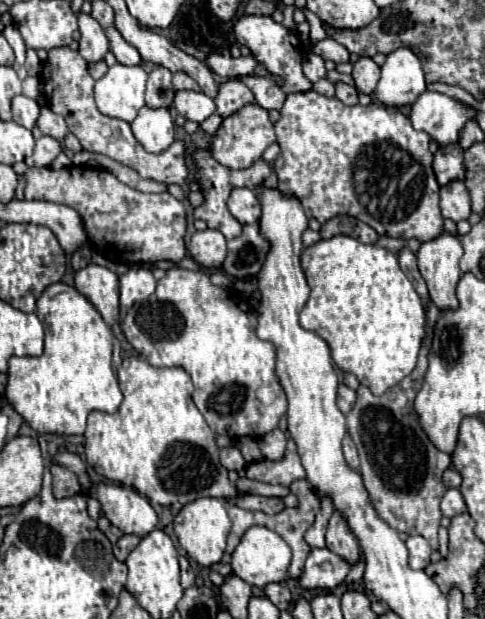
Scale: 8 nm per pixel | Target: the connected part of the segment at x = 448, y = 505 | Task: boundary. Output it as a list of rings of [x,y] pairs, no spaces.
[[[454,488],[452,490],[446,490],[446,494],[442,498],[442,504],[440,504],[440,510],[448,518],[454,518],[458,514],[464,514],[466,512],[466,502],[464,502],[460,490],[454,490]]]

